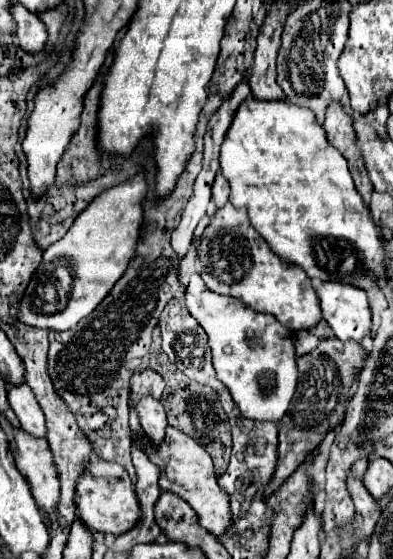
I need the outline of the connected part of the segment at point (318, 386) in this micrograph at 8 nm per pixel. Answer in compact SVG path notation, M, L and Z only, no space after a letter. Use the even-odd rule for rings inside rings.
M336 337L322 339L310 353L298 357L298 389L288 413L282 417L282 421L278 421L278 463L276 473L272 475L272 485L264 489L264 497L270 497L284 483L284 479L294 473L300 461L304 461L330 431L338 429L366 357L368 355L360 345L356 345L354 341L344 343Z

